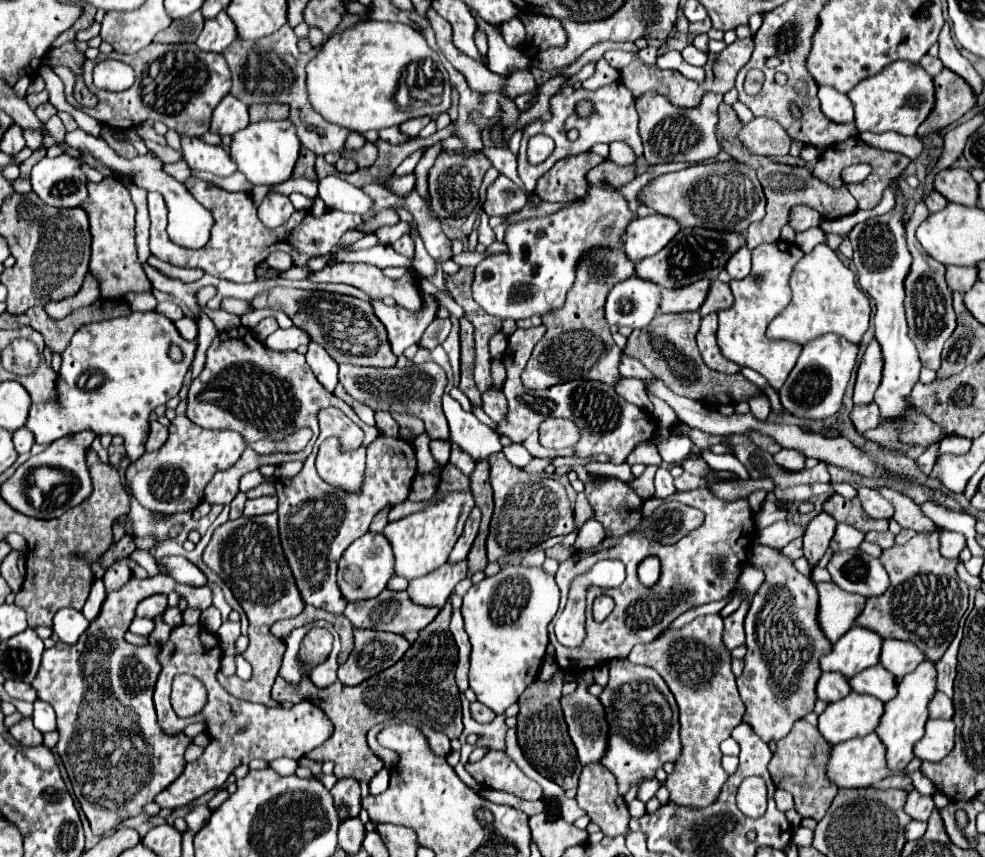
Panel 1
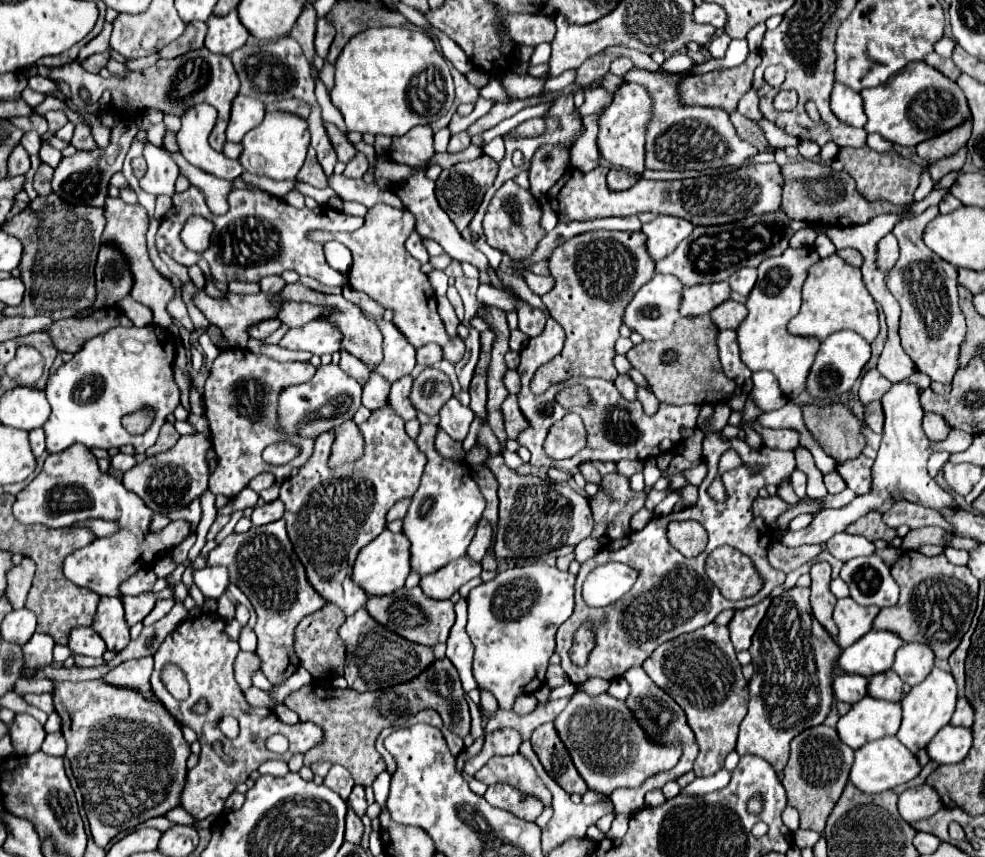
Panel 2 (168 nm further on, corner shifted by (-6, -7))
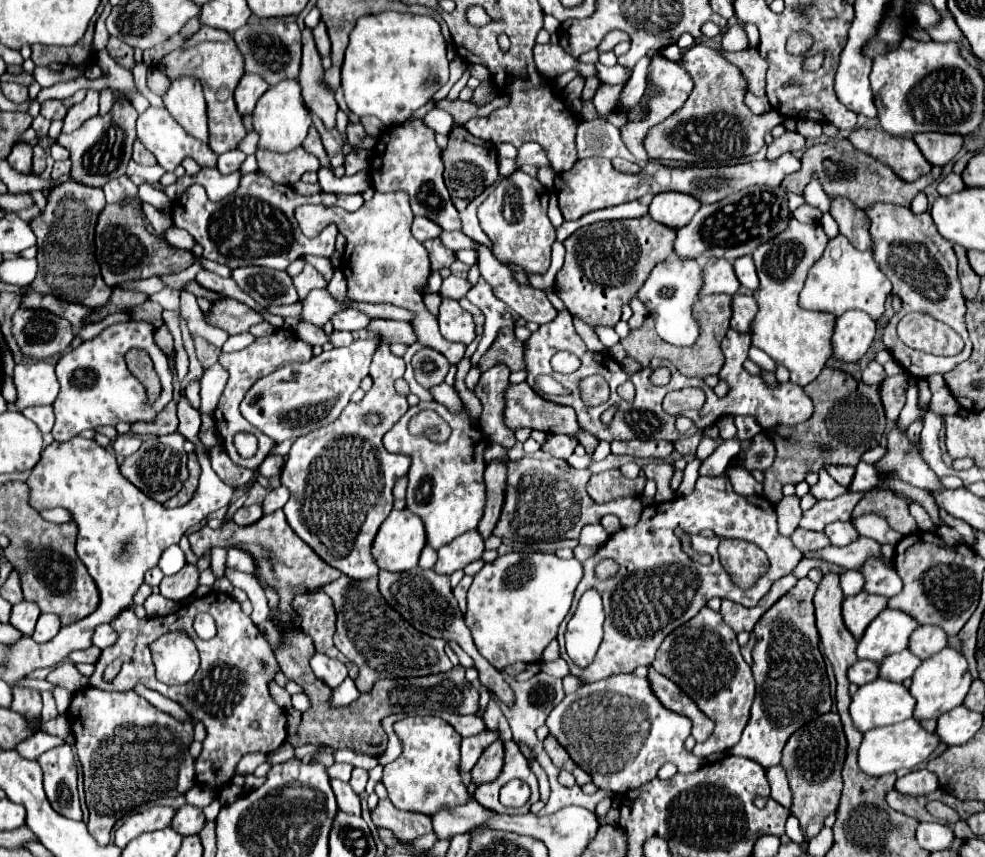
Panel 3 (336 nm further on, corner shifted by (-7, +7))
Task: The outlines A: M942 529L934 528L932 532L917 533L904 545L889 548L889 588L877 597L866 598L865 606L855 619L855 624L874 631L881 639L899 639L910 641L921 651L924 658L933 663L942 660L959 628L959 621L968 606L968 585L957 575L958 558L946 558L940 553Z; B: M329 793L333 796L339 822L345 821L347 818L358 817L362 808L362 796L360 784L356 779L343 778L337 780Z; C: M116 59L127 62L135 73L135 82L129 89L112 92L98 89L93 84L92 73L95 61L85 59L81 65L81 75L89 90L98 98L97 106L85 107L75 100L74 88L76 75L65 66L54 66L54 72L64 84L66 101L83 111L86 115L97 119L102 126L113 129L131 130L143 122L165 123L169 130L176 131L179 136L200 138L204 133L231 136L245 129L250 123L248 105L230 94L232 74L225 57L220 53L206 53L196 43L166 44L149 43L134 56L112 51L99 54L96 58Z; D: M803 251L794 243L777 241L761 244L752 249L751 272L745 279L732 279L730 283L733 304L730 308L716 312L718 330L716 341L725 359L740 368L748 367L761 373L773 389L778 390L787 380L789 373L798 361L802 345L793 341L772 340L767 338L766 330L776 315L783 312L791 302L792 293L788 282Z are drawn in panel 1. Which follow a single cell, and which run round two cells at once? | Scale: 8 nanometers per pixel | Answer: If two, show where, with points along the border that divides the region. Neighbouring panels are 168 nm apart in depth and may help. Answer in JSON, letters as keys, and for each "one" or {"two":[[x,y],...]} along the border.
{"A":"one","B":"one","C":{"two":[[229,94],[212,110],[209,121],[210,131]]},"D":"one"}

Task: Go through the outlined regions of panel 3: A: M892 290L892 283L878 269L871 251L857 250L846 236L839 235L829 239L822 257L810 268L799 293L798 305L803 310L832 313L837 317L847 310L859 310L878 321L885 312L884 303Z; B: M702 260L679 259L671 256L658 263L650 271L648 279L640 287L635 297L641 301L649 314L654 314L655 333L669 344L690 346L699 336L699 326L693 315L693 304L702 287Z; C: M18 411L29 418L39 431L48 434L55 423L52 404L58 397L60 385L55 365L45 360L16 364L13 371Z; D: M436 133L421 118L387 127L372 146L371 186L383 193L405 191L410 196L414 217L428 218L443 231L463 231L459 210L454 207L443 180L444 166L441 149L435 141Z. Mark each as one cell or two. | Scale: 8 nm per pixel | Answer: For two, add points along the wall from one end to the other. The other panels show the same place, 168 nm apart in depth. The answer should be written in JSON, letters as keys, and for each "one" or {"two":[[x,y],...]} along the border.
{"A":"one","B":"one","C":{"two":[[51,405],[33,405],[22,411]]},"D":"one"}

